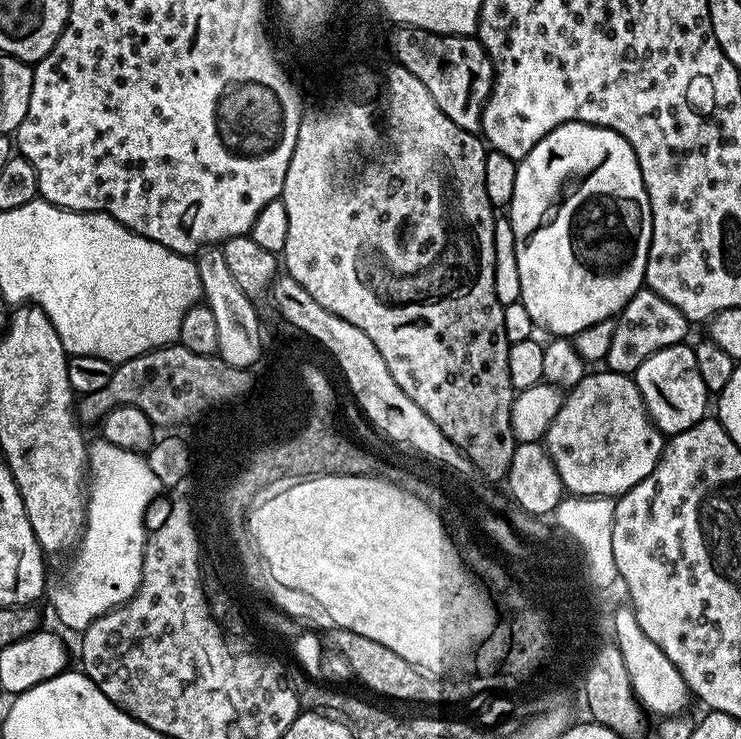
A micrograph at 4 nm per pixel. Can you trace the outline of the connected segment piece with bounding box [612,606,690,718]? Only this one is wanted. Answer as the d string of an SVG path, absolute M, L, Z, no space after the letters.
M630 606L620 608L612 616L612 632L617 650L622 654L622 662L626 662L626 674L630 674L630 686L634 690L636 700L645 713L656 715L656 718L679 716L690 701L690 693L678 666L662 654L658 642L650 642L646 638L642 626L638 626L636 612Z

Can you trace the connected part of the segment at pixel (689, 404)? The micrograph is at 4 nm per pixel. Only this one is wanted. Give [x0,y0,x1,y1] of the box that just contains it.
[634,343,710,437]

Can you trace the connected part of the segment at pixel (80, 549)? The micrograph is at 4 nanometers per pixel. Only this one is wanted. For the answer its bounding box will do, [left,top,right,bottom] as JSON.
[46,438,162,634]

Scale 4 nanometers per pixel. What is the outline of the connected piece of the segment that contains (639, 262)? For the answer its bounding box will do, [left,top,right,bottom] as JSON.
[506,120,652,337]

